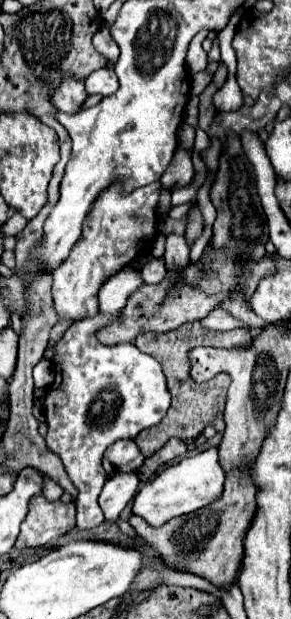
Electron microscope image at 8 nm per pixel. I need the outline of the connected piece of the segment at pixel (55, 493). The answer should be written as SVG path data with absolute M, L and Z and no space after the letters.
M41 473L43 475L43 495L49 499L49 501L55 501L55 499L59 499L61 495L63 495L63 487L61 485L57 485L49 475L45 475L45 473Z

